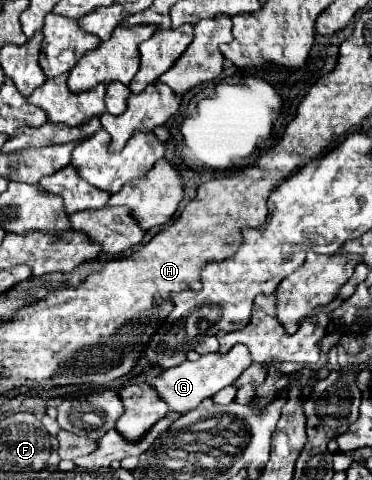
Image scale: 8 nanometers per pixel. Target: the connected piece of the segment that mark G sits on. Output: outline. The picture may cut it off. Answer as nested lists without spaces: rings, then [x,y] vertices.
[[[238,343],[224,355],[220,355],[220,353],[206,353],[198,361],[184,361],[178,367],[166,369],[162,373],[162,377],[152,387],[170,405],[170,411],[182,415],[182,413],[194,409],[204,397],[212,397],[214,393],[218,393],[226,385],[232,385],[242,375],[242,371],[250,367],[250,363],[252,363],[252,357],[250,357],[248,347]]]

